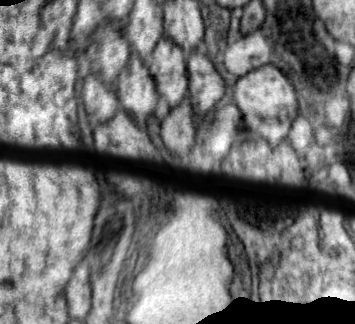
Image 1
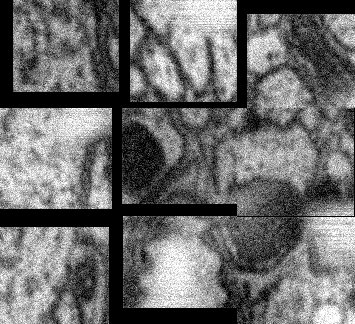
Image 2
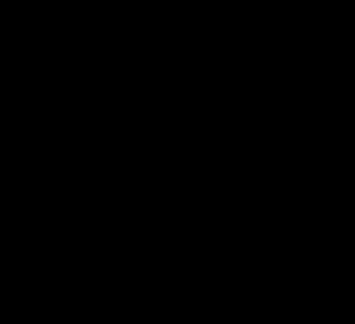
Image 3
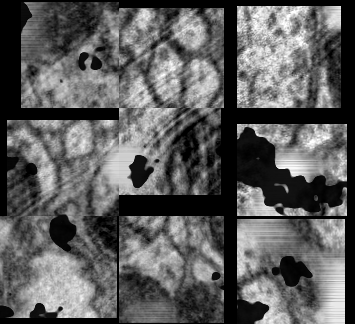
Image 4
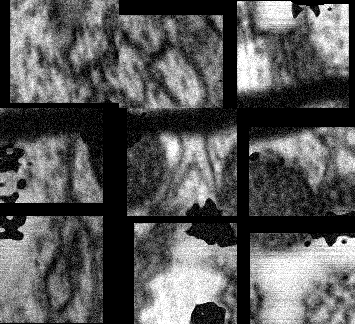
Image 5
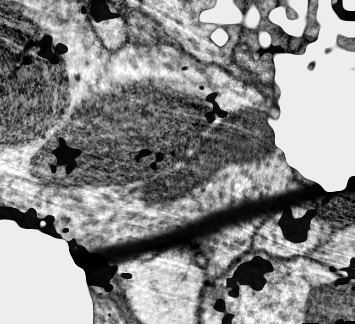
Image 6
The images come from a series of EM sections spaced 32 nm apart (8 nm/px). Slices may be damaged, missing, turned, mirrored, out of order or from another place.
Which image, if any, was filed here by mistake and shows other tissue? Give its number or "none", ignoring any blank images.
6

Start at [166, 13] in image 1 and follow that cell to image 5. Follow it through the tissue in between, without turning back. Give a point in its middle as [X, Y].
[176, 76]

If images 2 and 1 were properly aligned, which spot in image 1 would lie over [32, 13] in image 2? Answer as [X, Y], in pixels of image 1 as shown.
[4, 73]

